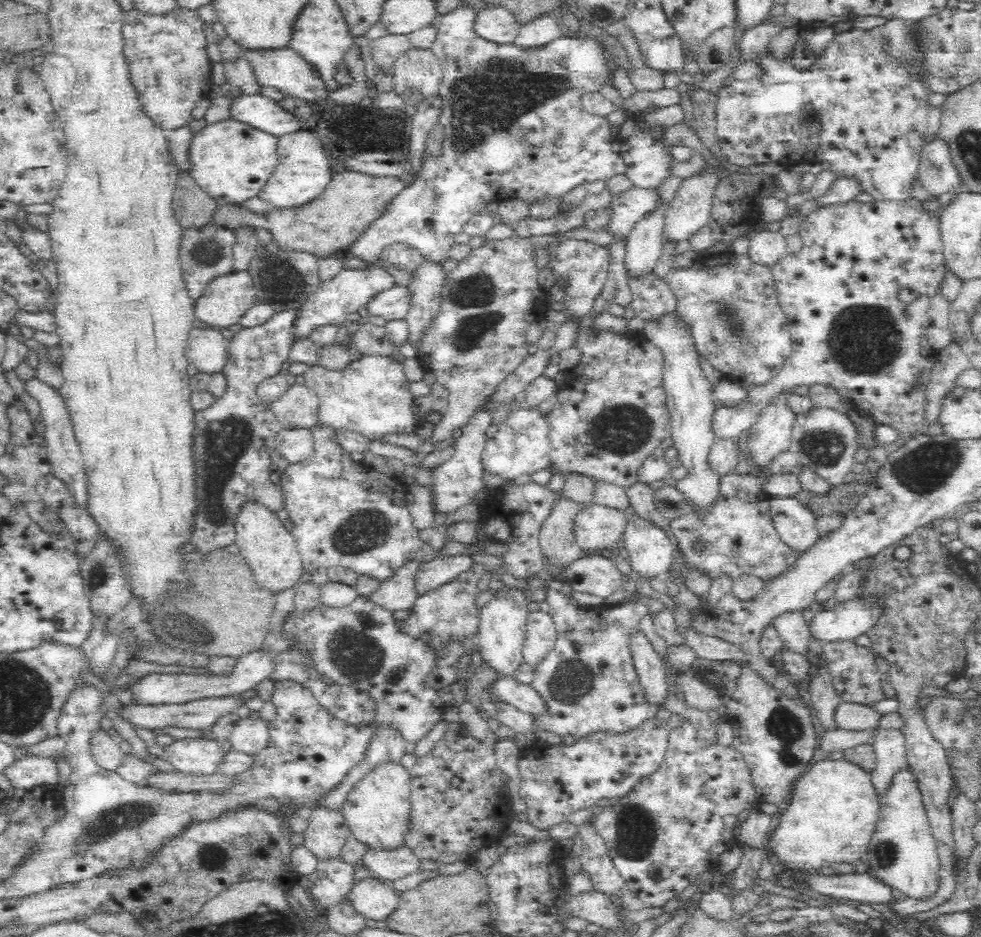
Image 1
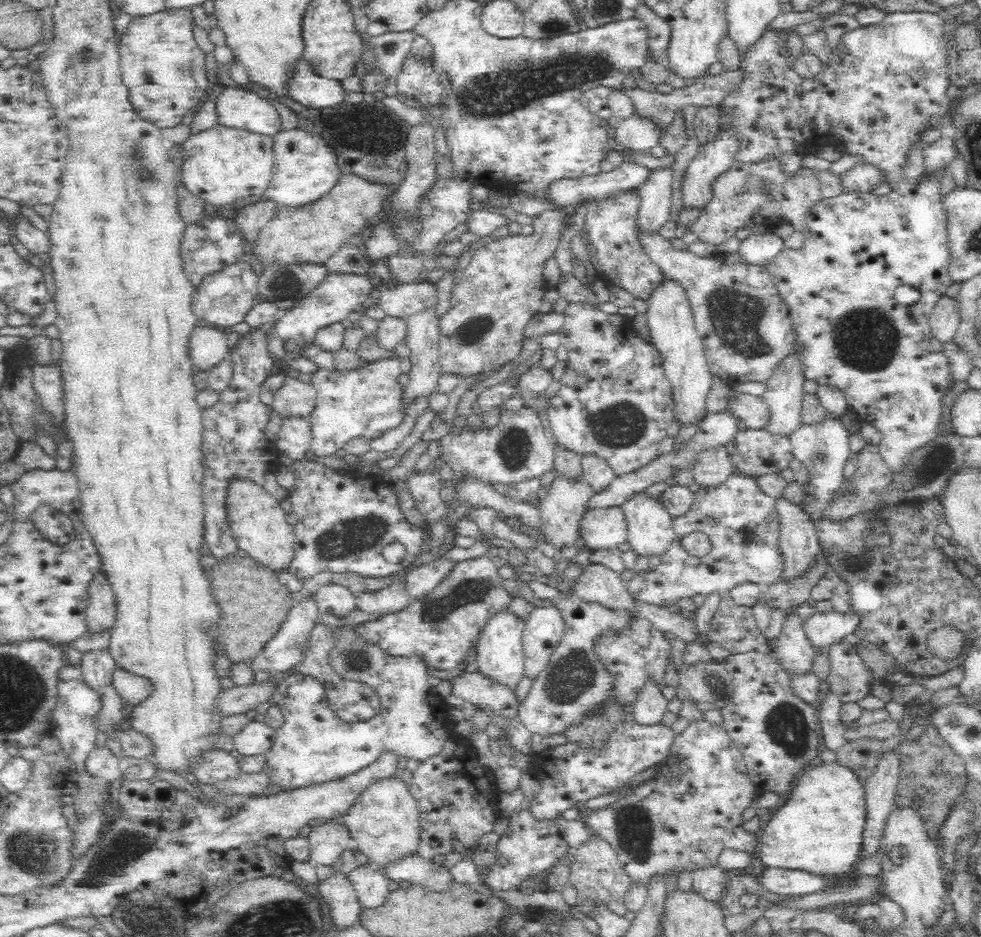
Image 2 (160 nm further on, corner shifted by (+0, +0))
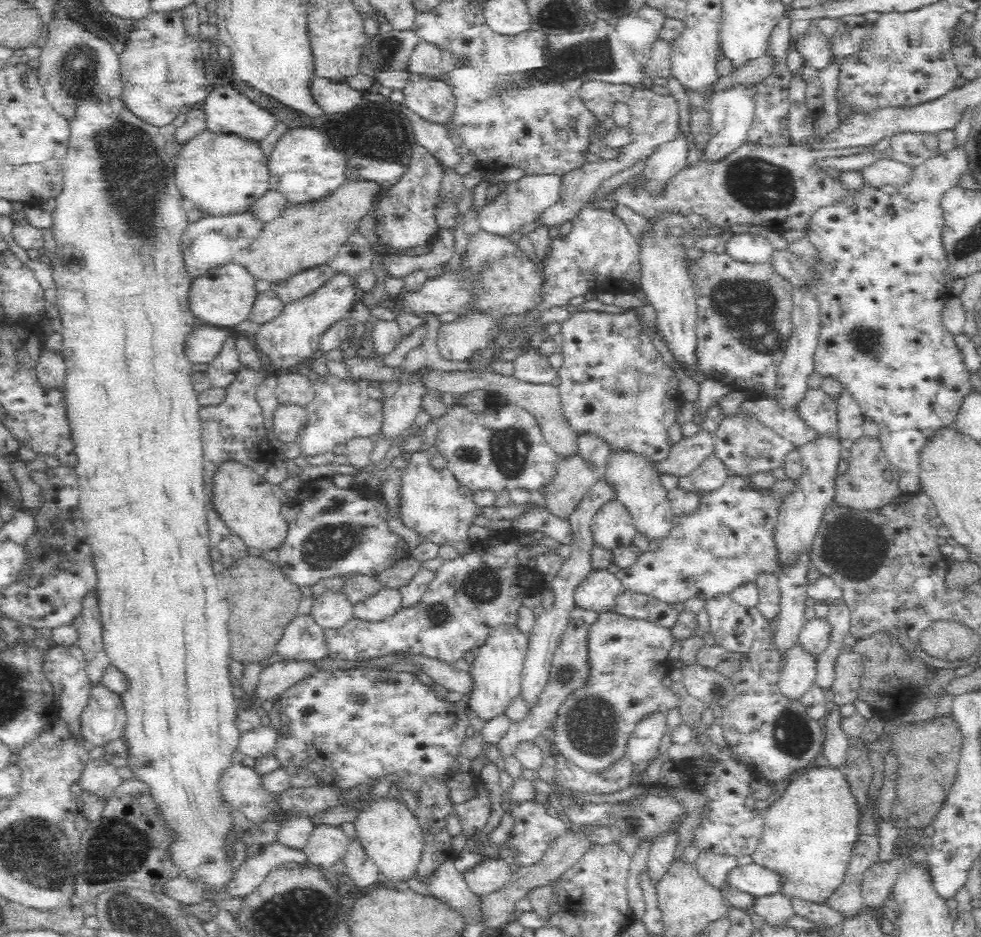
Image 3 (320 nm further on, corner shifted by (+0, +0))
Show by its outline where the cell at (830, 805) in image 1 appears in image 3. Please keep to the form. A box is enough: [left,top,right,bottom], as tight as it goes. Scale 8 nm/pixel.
[753,765,862,902]

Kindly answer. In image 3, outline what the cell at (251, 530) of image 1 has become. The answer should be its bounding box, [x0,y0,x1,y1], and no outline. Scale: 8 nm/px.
[215,464,290,552]

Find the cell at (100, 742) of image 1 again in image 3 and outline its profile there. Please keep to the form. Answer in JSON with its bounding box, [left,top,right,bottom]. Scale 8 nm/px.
[79,757,122,800]

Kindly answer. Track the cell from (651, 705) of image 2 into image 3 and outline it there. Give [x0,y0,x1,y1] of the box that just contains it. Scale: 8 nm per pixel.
[627,708,667,763]

